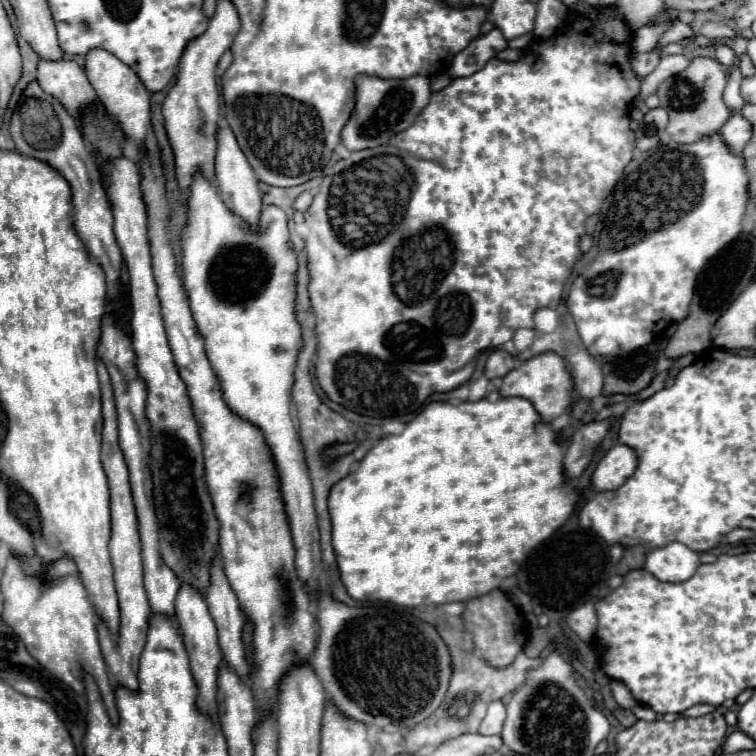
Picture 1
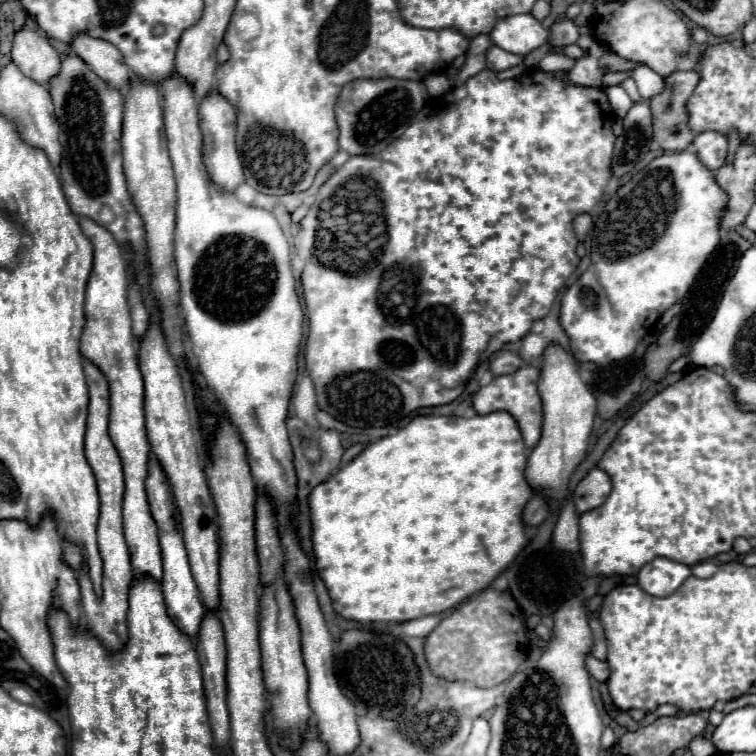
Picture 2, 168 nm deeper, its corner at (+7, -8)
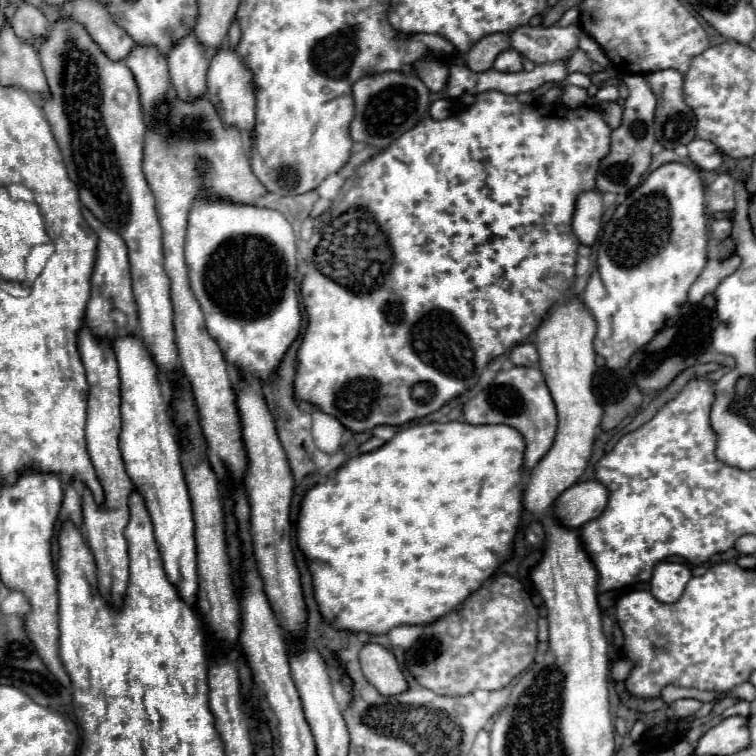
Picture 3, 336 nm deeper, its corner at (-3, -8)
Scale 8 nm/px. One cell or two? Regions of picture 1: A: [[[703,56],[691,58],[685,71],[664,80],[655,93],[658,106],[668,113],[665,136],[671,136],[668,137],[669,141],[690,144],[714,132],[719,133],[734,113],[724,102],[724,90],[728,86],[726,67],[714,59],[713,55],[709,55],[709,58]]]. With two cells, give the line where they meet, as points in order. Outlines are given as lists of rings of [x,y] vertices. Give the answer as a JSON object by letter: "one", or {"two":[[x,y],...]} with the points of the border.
{"A":"one"}

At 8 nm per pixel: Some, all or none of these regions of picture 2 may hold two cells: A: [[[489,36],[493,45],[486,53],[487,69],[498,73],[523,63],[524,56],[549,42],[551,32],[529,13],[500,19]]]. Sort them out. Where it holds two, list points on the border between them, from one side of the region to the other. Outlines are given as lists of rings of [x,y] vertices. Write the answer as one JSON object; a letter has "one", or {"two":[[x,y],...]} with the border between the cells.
{"A":{"two":[[493,45],[495,44],[523,57]]}}

